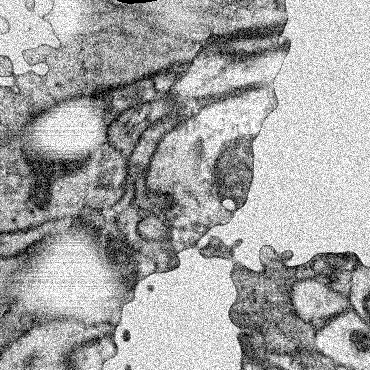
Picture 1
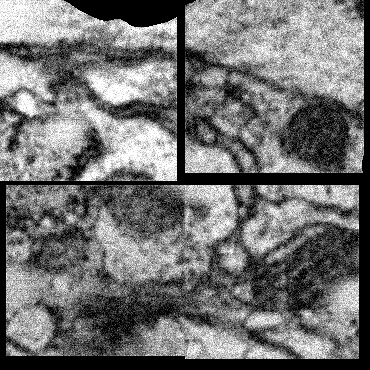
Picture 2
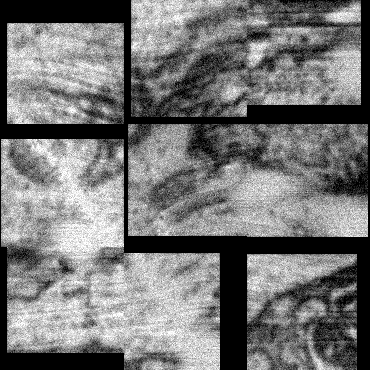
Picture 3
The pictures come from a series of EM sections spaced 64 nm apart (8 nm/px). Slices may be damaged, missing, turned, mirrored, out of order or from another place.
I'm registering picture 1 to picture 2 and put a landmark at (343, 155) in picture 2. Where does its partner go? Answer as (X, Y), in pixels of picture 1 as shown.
(32, 178)

